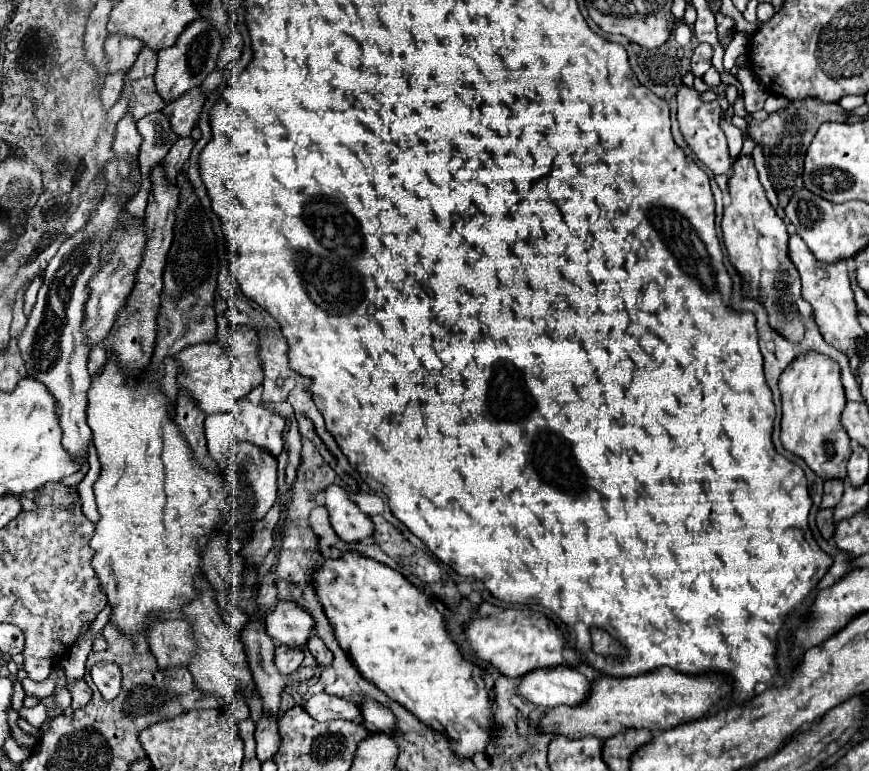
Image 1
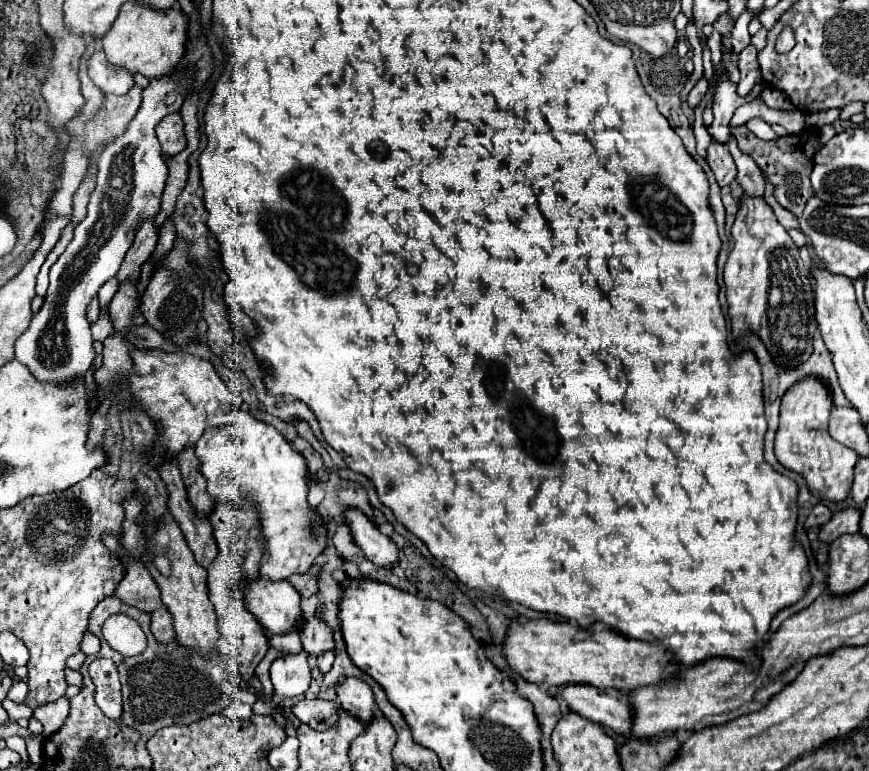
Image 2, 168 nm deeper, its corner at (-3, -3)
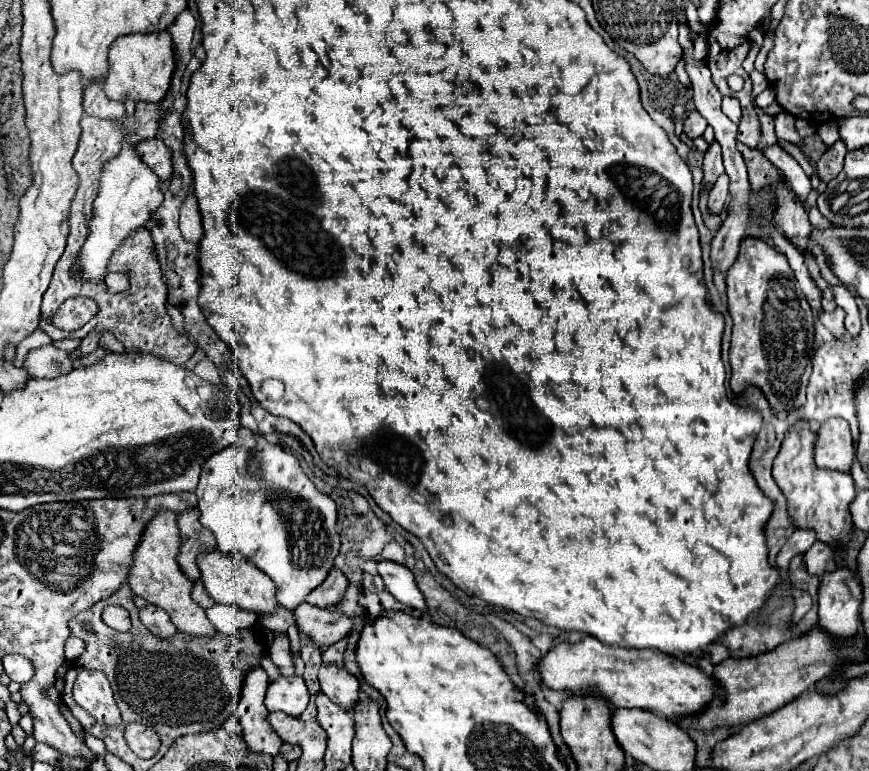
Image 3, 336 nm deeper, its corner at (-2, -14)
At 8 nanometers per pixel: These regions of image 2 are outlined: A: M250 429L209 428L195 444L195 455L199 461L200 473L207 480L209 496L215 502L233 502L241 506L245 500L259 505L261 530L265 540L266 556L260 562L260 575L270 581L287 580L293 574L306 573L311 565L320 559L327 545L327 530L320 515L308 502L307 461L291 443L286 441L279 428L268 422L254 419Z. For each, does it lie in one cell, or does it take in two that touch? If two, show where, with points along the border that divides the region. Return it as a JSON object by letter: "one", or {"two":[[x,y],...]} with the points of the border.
{"A":"one"}

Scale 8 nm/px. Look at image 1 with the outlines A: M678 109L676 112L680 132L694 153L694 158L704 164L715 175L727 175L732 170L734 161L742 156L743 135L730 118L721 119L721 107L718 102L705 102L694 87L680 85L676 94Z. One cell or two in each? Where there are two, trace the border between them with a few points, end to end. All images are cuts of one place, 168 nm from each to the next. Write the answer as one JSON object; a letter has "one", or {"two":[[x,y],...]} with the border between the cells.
{"A":{"two":[[720,120],[719,126],[725,136],[727,149],[733,161]]}}

